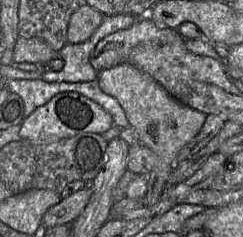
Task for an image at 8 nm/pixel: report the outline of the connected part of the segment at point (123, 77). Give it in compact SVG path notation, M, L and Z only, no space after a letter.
M128 63L99 71L96 79L100 89L115 98L121 105L140 143L148 147L157 157L156 164L148 175L146 195L139 199L124 197L114 201L109 219L122 219L122 214L128 210L152 208L157 204L164 189L168 186L168 178L175 166L178 152L198 134L207 115L180 103L149 74Z

